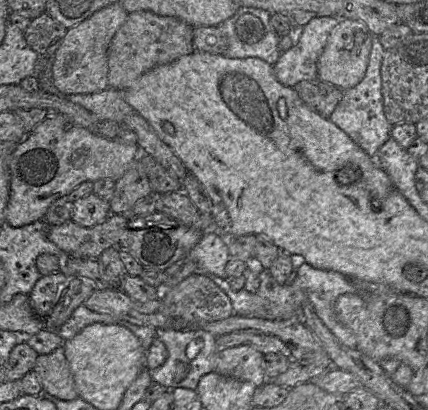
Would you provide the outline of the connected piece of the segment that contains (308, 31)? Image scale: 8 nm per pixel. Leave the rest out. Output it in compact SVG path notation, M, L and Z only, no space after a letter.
M332 16L315 17L303 27L291 28L288 35L292 37L293 46L282 52L273 65L274 74L282 85L294 87L301 81L318 82L317 60L339 20Z

